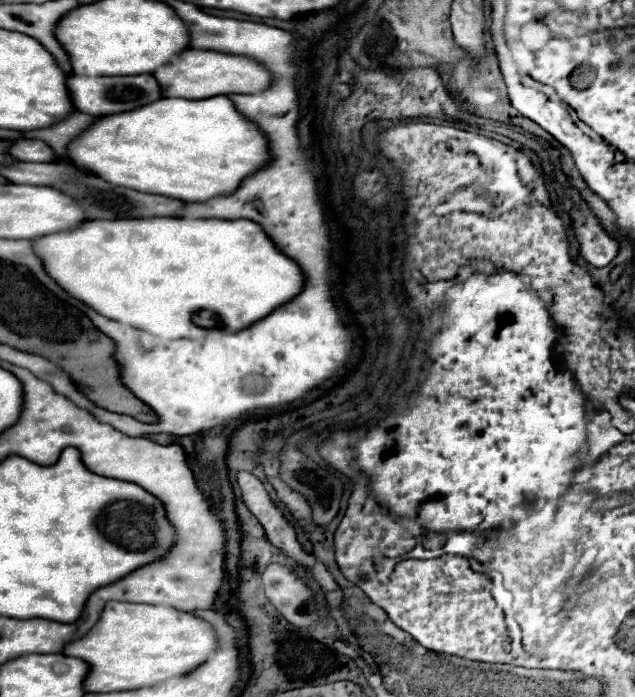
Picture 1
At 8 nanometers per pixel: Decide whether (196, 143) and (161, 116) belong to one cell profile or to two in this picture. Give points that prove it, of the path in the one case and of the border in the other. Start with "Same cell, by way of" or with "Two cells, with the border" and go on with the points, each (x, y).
Same cell, by way of (186, 144)

